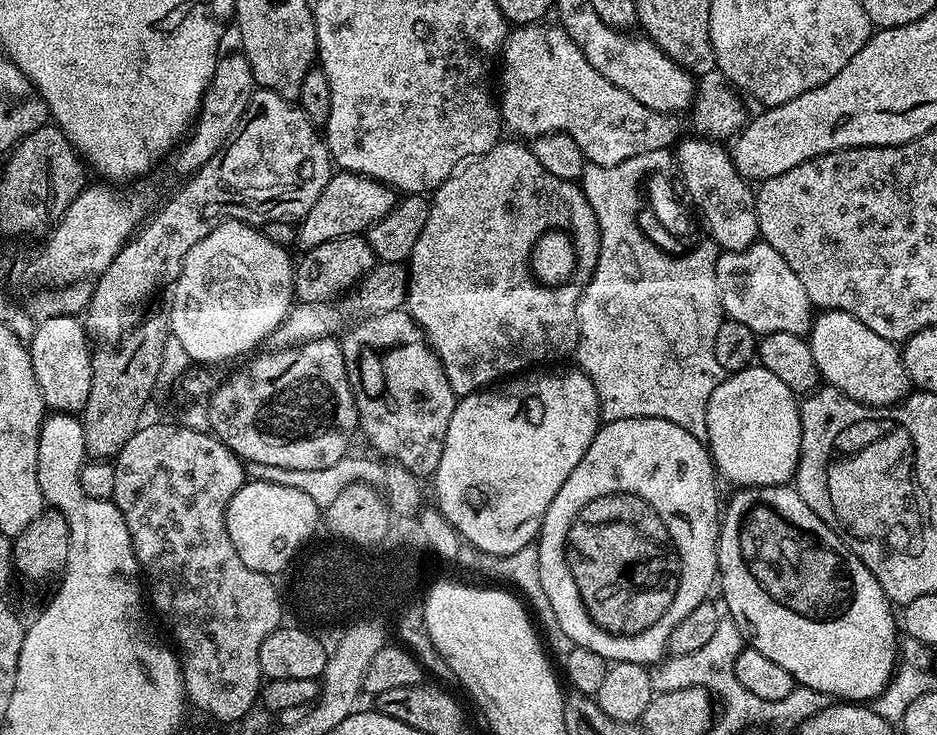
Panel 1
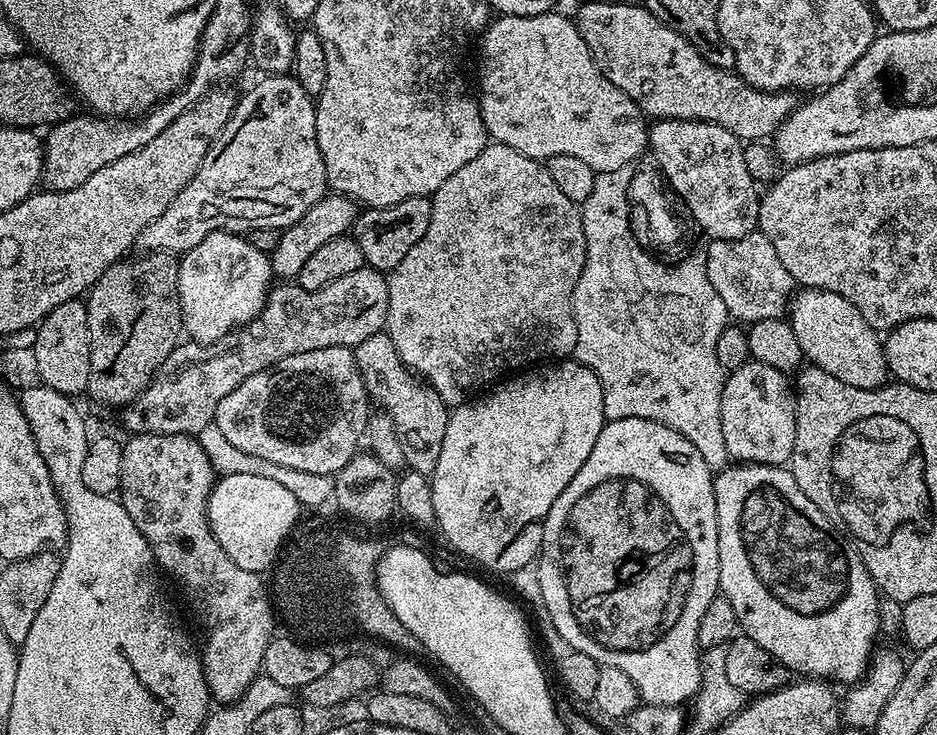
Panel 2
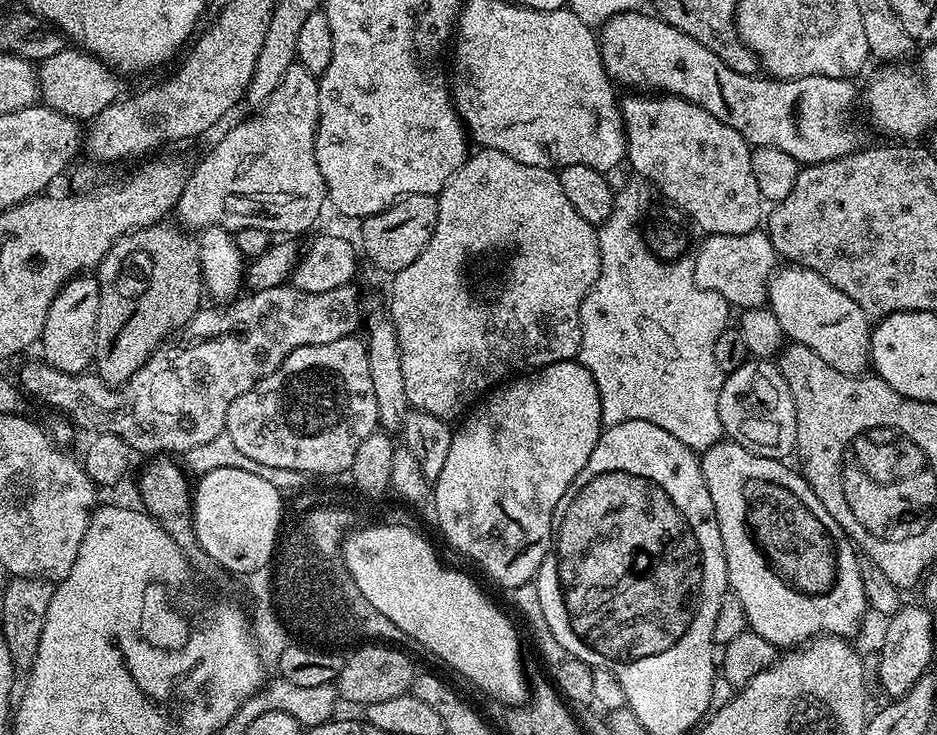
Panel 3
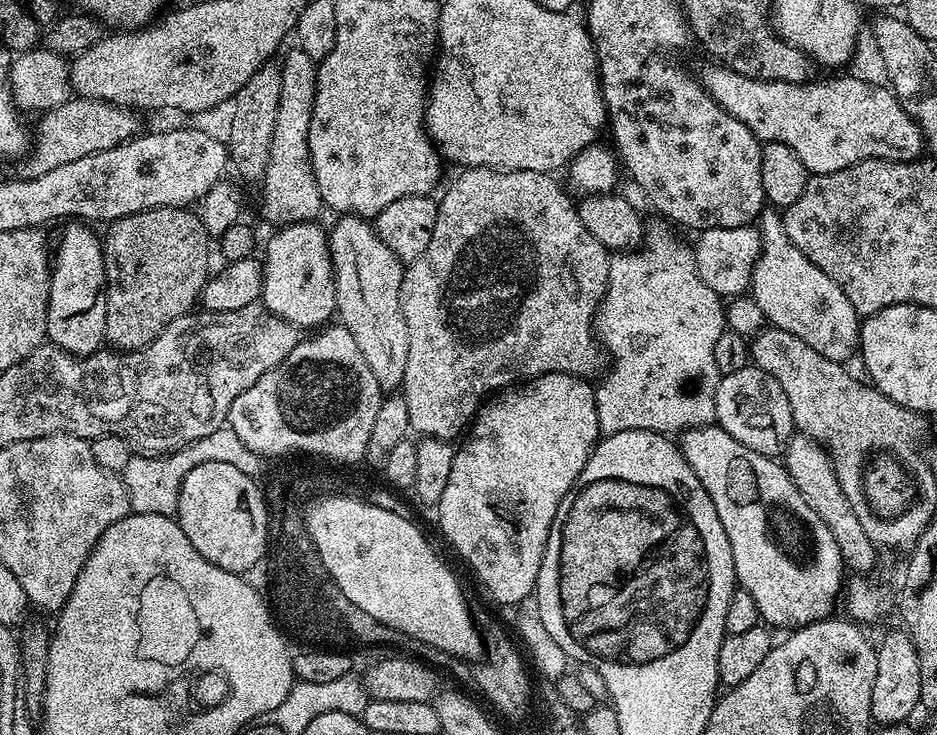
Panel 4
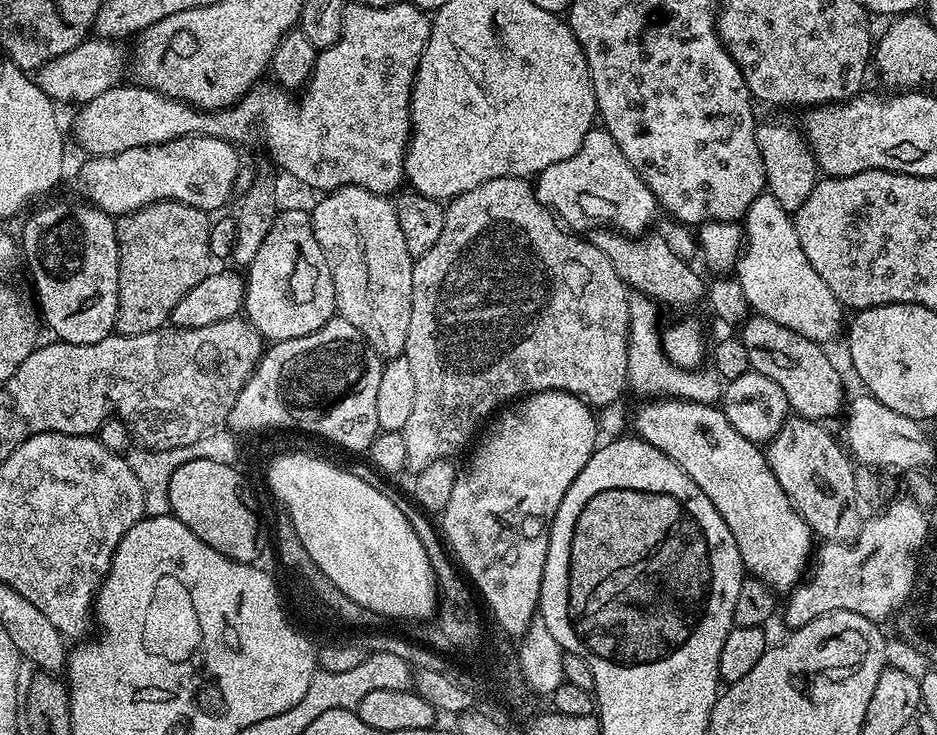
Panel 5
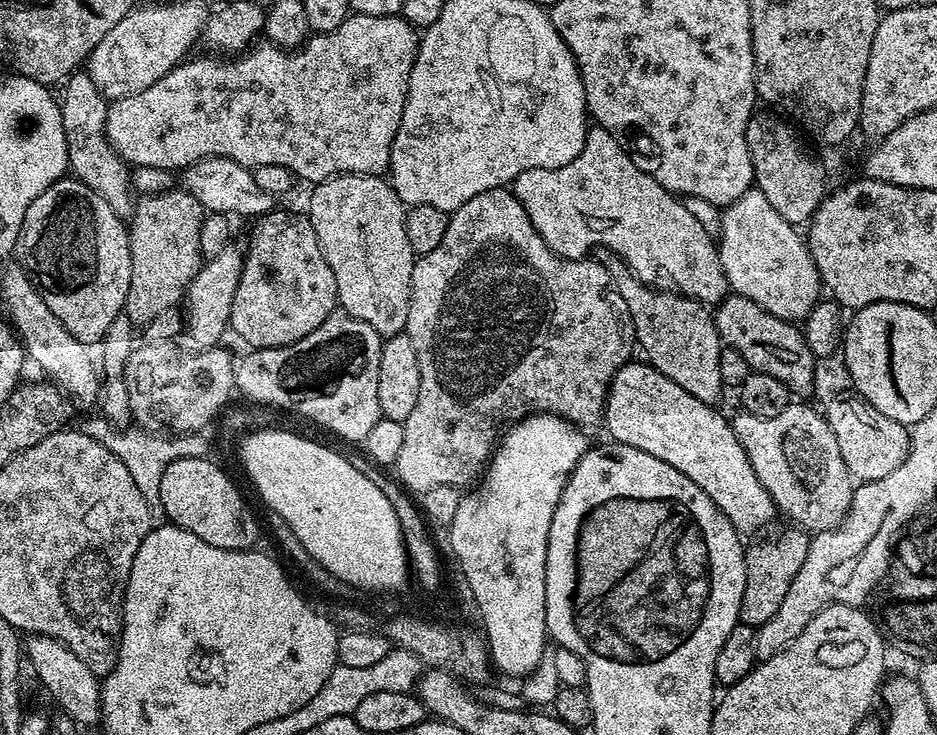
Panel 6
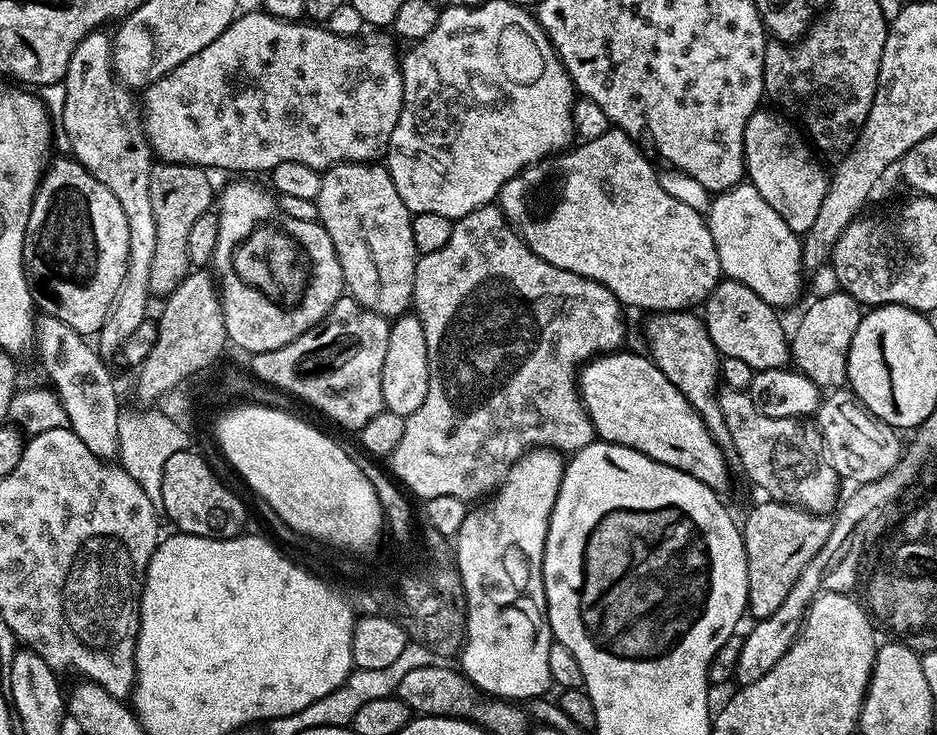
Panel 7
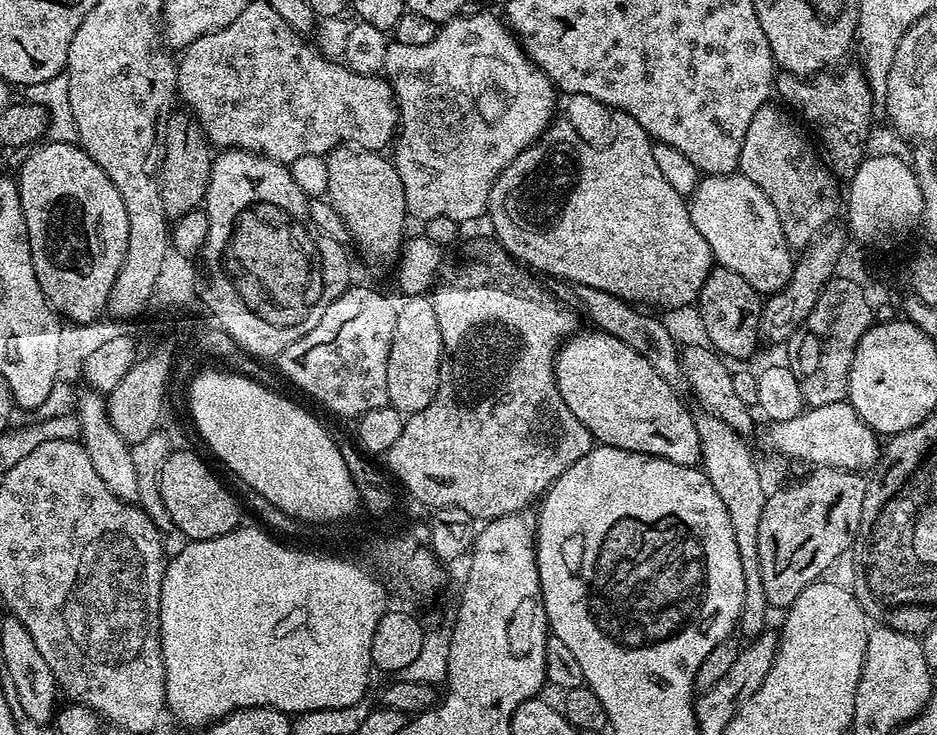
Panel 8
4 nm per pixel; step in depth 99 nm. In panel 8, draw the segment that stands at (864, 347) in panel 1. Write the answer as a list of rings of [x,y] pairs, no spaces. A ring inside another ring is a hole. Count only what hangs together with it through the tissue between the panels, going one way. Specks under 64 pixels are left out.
[[[739,174],[704,176],[692,192],[688,213],[698,234],[706,238],[706,246],[710,246],[712,259],[719,267],[746,278],[757,294],[781,292],[786,286],[794,263],[793,249],[782,234],[778,210],[750,178]]]

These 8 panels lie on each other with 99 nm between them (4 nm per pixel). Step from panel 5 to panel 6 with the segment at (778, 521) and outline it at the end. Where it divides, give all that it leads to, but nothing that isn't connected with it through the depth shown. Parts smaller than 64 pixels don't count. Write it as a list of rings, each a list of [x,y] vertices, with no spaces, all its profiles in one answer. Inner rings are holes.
[[[629,362],[614,374],[612,384],[608,388],[608,398],[604,402],[603,427],[608,427],[608,432],[617,444],[634,446],[638,450],[646,450],[646,454],[654,454],[654,458],[662,458],[674,470],[686,474],[694,486],[698,486],[726,514],[726,518],[736,527],[741,534],[756,532],[764,528],[775,516],[778,516],[776,504],[770,498],[766,486],[758,482],[754,474],[754,466],[750,466],[750,458],[742,450],[742,442],[734,434],[729,417],[723,416],[713,405],[694,398],[694,394],[686,394],[678,382],[670,382],[666,374],[662,374],[647,362]]]

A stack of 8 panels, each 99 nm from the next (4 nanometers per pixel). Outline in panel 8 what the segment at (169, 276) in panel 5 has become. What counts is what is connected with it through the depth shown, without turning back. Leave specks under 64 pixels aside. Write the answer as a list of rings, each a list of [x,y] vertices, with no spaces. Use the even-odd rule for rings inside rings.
[[[176,110],[164,126],[164,155],[160,169],[162,206],[170,218],[185,216],[190,210],[201,207],[210,182],[214,159],[213,145],[208,143],[204,128],[188,110]]]

